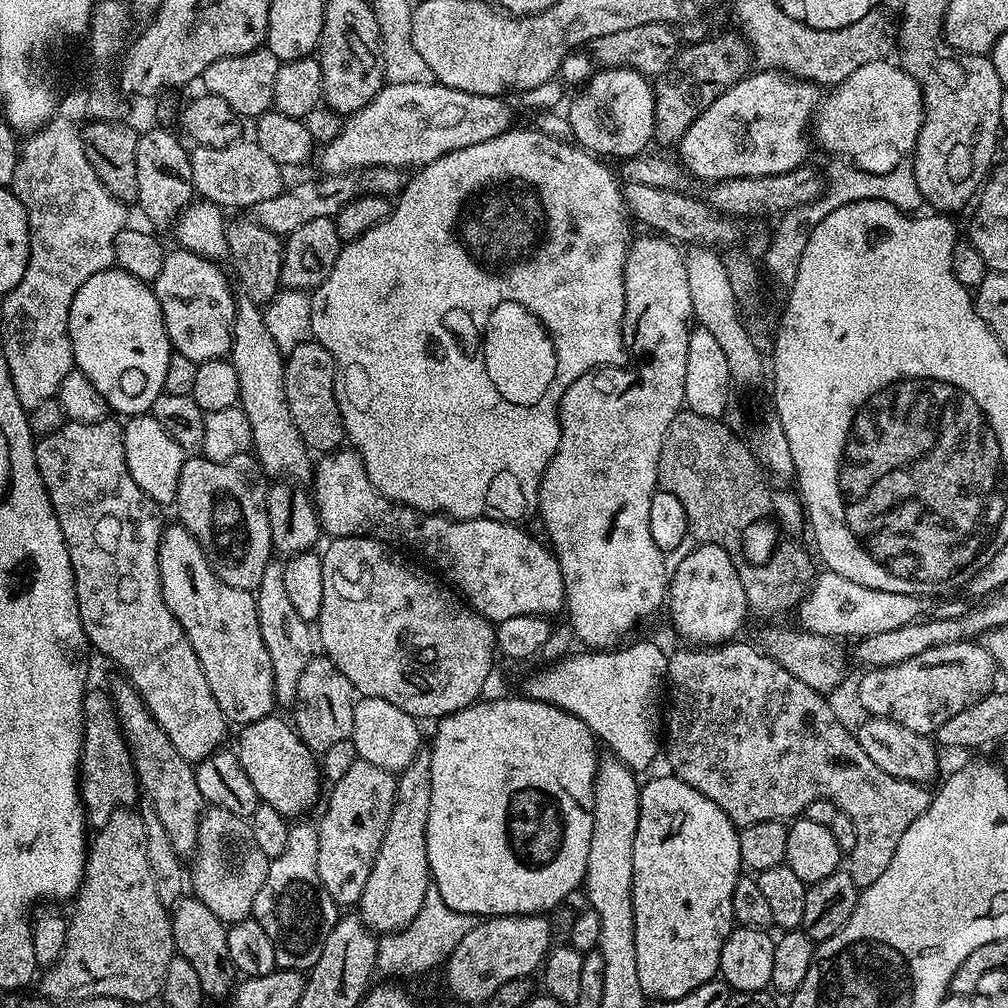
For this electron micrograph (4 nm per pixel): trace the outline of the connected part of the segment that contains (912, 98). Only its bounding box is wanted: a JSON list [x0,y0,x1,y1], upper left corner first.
[810,60,924,176]

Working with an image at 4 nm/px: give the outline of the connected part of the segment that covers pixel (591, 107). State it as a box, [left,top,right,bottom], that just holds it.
[566,68,656,158]

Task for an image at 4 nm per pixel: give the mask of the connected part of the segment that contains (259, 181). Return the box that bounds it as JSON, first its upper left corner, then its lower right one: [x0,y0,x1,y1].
[190,138,286,210]

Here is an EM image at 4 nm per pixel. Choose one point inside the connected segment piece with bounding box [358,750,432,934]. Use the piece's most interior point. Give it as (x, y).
(396, 889)

